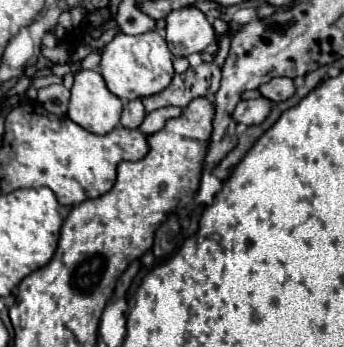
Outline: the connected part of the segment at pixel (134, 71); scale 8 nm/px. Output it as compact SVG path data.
M146 32L140 36L116 34L102 52L100 74L108 90L124 102L148 98L150 94L158 94L158 90L164 90L170 84L170 78L174 78L172 54L166 46L166 40L160 38L158 32Z

